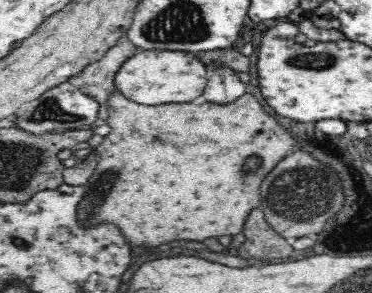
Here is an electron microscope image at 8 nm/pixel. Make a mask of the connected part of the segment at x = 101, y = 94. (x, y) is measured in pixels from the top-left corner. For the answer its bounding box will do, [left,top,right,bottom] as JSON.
[68,37,139,120]

